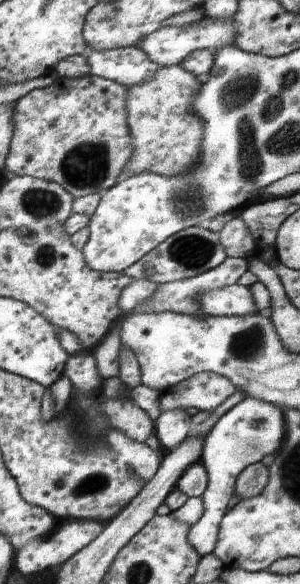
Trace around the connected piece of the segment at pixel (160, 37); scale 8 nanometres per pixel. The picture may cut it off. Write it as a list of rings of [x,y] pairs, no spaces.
[[[233,16],[223,21],[213,21],[204,18],[199,23],[193,24],[186,29],[173,27],[170,24],[164,25],[162,29],[158,29],[155,33],[149,34],[138,47],[148,54],[152,62],[157,62],[160,68],[180,65],[181,62],[186,60],[187,56],[195,50],[216,50],[222,45],[234,45],[235,30],[232,19]]]

